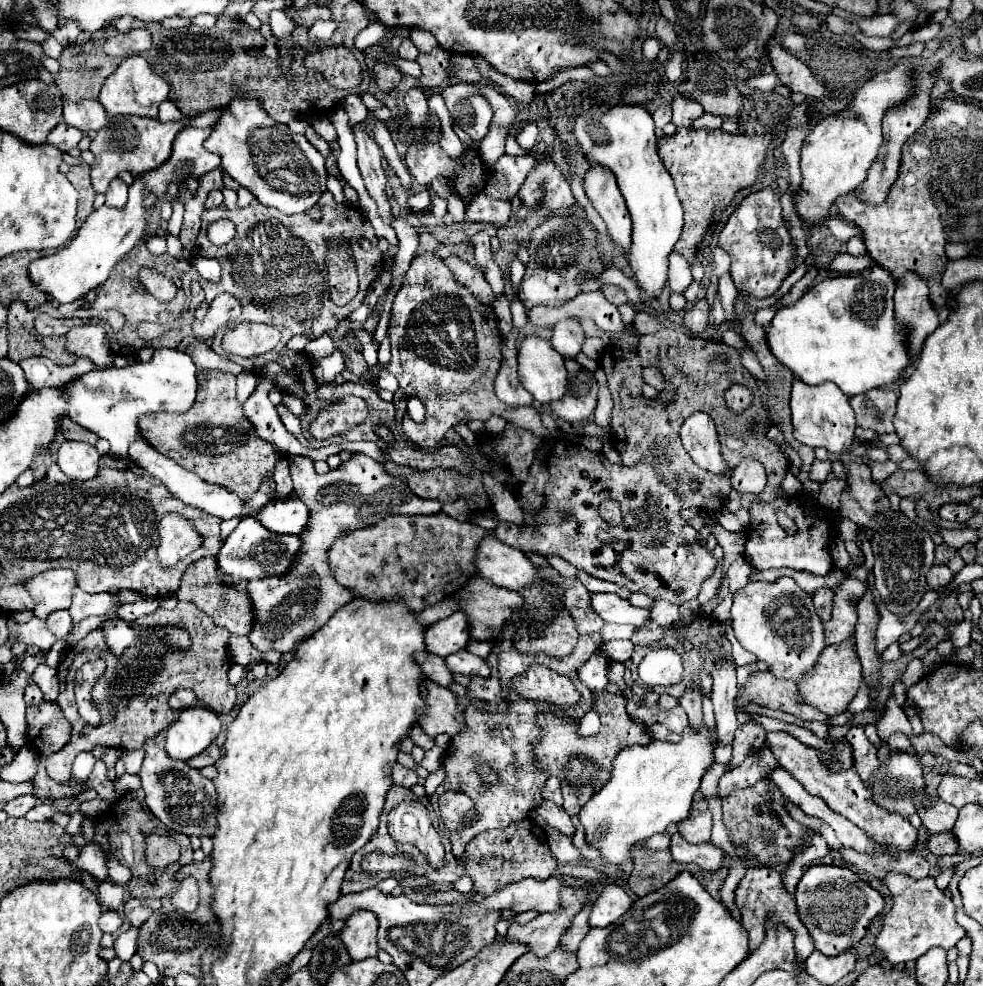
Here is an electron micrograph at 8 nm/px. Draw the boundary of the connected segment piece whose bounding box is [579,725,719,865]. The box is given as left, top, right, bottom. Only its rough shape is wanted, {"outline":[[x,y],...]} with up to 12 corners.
{"outline":[[715,727],[625,747],[579,811],[619,865],[687,819]]}

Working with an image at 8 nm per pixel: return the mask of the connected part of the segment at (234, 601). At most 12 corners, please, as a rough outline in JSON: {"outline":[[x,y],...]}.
{"outline":[[215,557],[187,567],[177,599],[233,635],[249,635],[247,589],[229,587]]}

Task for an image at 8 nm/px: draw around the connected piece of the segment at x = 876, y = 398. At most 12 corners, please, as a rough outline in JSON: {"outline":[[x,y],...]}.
{"outline":[[871,389],[853,395],[857,425],[893,433],[897,393]]}

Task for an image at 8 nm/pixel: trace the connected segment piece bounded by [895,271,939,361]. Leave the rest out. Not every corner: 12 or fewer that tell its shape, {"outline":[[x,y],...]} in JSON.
{"outline":[[921,275],[895,291],[897,321],[909,329],[911,361],[939,327]]}

